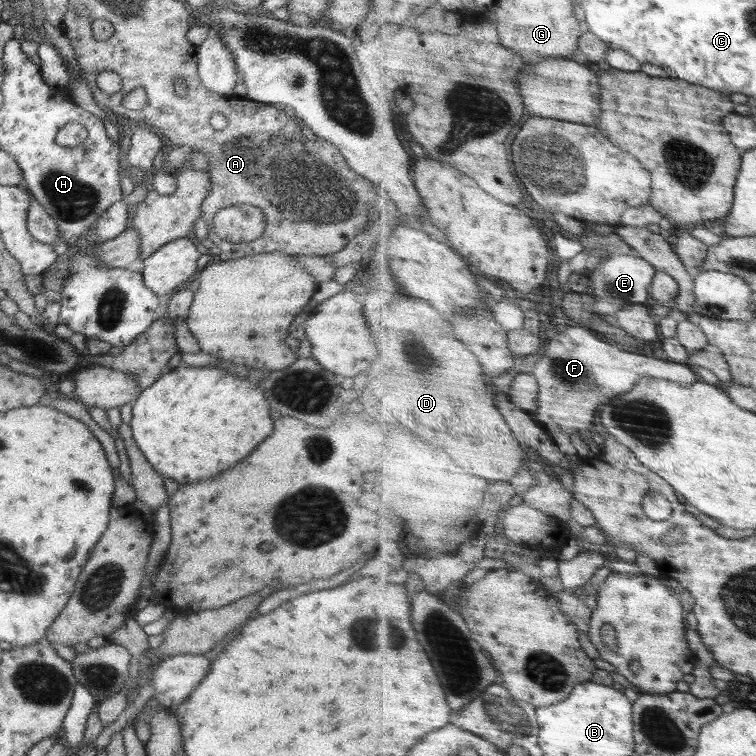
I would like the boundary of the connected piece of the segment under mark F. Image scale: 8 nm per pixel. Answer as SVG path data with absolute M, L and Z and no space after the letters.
M569 326L567 331L551 340L546 354L532 370L541 384L540 408L532 414L550 434L566 431L569 435L587 436L598 408L608 400L632 391L644 379L668 379L686 387L700 381L700 374L688 363L626 352L602 338L592 328Z

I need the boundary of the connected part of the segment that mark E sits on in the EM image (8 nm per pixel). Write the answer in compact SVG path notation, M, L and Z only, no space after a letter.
M638 254L630 256L612 256L606 262L599 264L590 273L592 292L596 292L596 311L612 317L630 304L644 304L650 296L650 288L654 285L659 269L652 261L645 260Z

